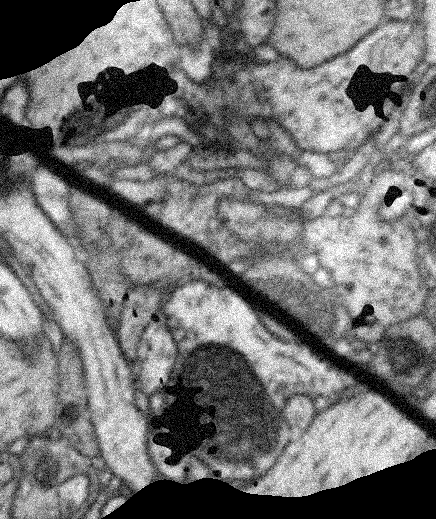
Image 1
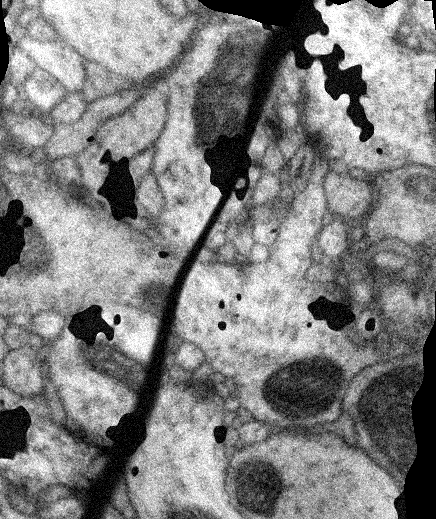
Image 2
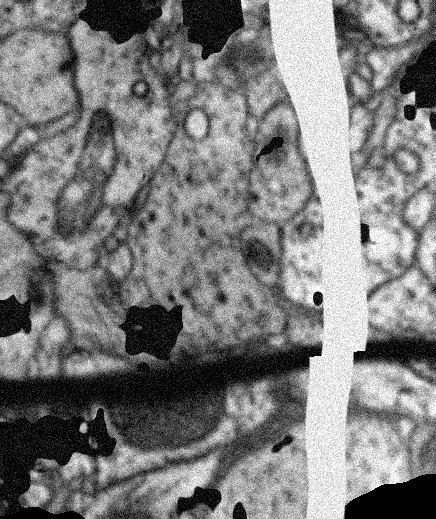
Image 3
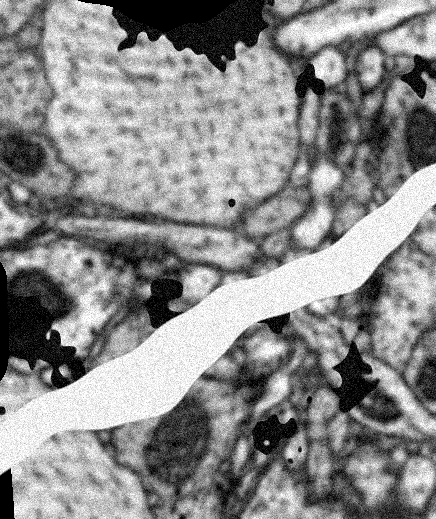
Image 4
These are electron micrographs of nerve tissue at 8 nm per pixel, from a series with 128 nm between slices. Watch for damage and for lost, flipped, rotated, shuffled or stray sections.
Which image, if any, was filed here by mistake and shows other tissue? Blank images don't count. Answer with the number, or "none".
2

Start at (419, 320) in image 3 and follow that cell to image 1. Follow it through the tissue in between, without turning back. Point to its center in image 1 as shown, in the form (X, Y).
(156, 350)

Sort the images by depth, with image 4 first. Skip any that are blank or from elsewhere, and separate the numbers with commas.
4, 1, 3

